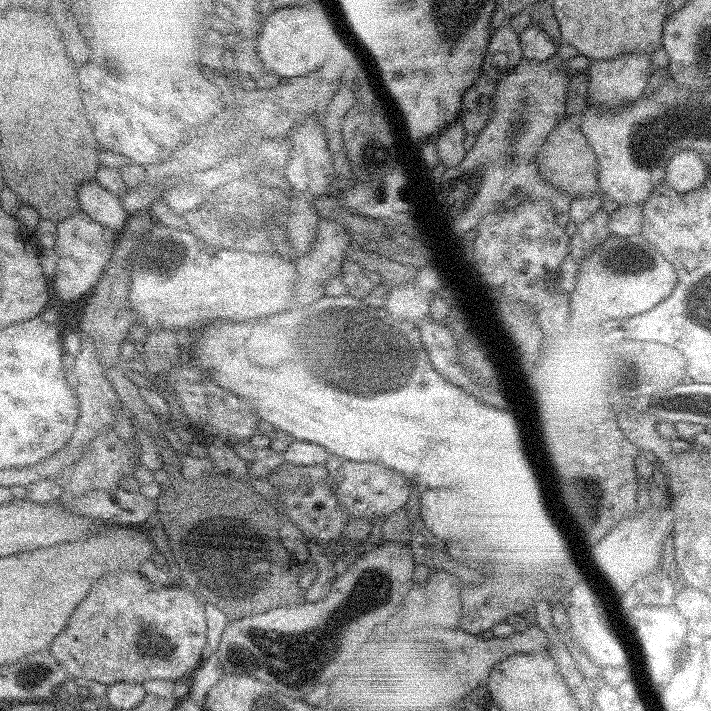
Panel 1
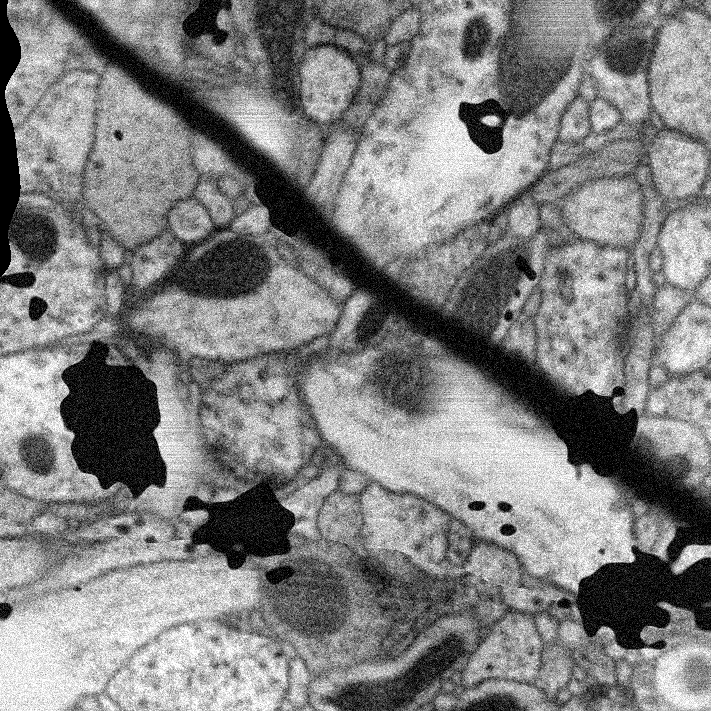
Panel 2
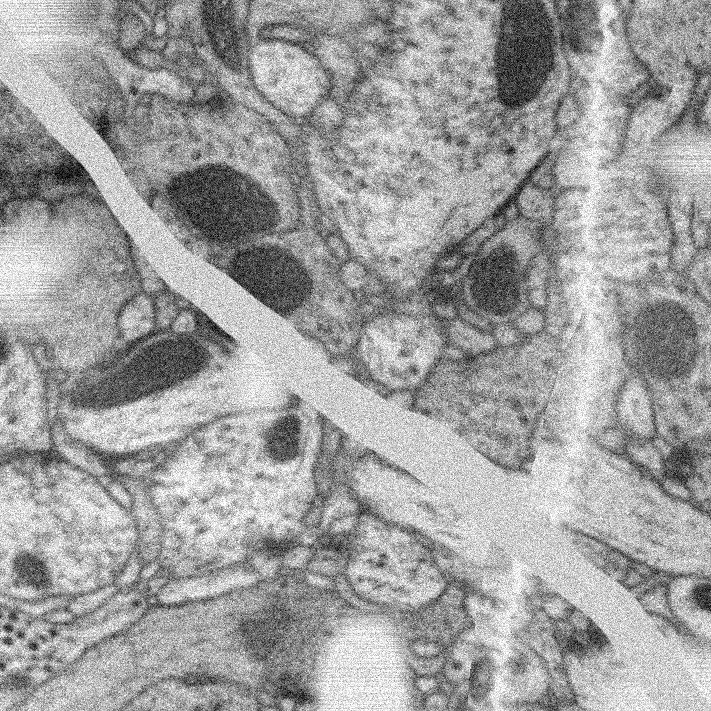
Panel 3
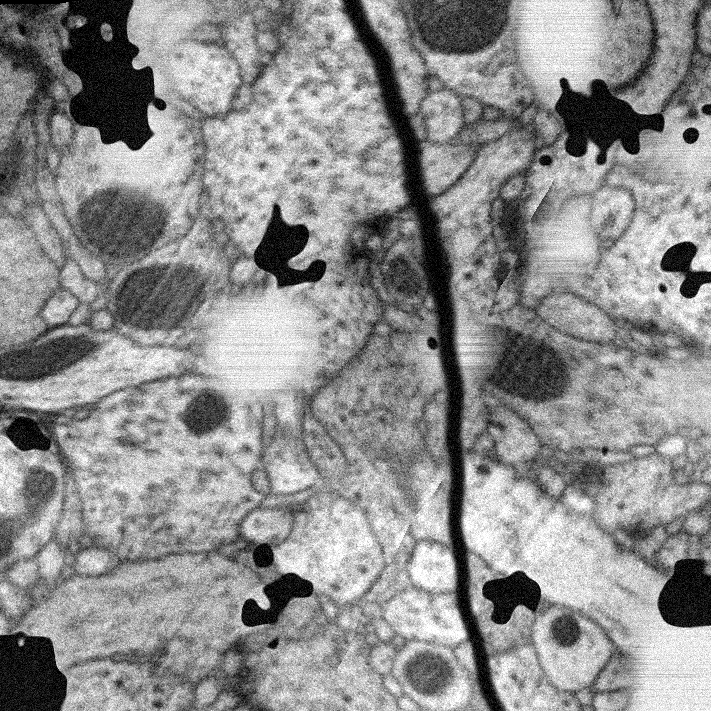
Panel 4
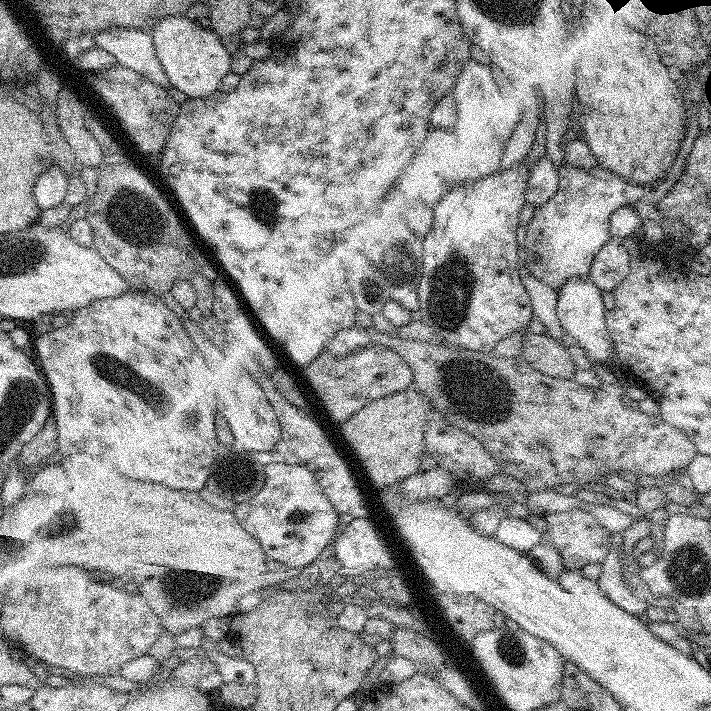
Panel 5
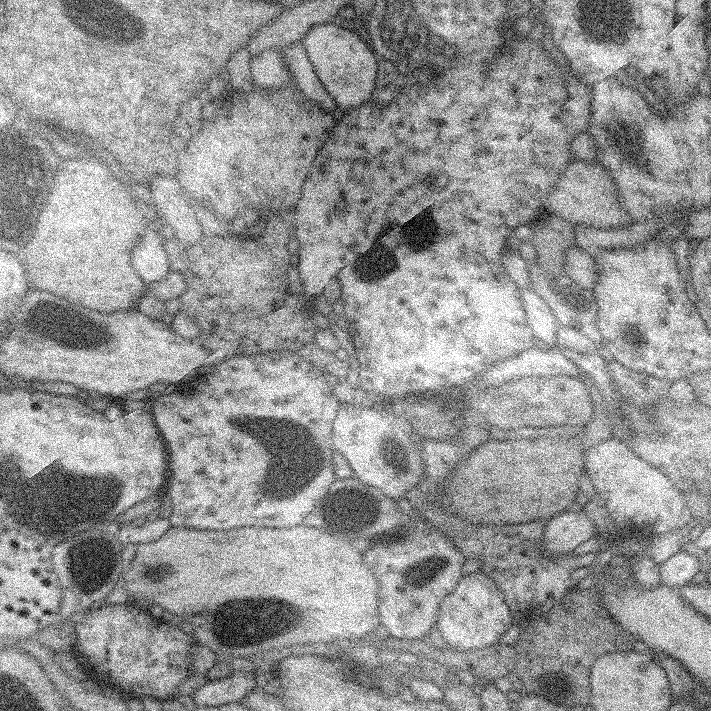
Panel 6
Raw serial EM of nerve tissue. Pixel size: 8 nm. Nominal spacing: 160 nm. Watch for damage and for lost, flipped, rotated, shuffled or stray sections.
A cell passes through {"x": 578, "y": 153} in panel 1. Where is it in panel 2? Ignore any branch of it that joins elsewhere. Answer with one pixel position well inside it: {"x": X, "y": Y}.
{"x": 608, "y": 210}

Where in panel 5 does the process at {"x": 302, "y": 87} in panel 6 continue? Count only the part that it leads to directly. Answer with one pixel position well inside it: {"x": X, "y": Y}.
{"x": 135, "y": 49}

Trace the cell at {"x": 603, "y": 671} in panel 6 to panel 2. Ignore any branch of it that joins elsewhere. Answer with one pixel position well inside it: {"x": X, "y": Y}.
{"x": 691, "y": 678}

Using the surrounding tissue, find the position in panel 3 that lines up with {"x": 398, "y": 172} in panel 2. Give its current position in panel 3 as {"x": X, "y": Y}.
{"x": 400, "y": 169}

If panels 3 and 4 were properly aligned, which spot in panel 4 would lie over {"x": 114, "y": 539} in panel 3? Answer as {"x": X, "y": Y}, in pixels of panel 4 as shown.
{"x": 41, "y": 491}

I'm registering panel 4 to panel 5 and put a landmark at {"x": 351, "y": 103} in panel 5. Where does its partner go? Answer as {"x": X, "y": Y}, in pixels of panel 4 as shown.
{"x": 372, "y": 118}

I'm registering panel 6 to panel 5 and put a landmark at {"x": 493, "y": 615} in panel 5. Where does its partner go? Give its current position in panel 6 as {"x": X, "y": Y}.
{"x": 611, "y": 636}

